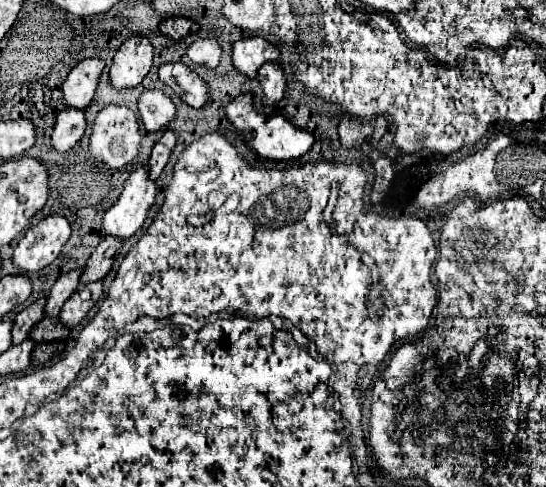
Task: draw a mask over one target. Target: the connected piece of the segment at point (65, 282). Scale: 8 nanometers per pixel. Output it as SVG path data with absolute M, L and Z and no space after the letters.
M75 269L75 271L69 271L57 279L57 283L53 285L53 289L47 297L47 307L45 307L47 317L57 317L61 313L63 303L77 291L81 273L83 273L83 269Z

